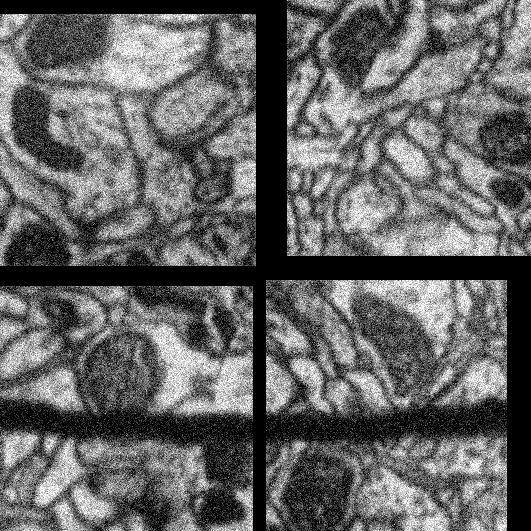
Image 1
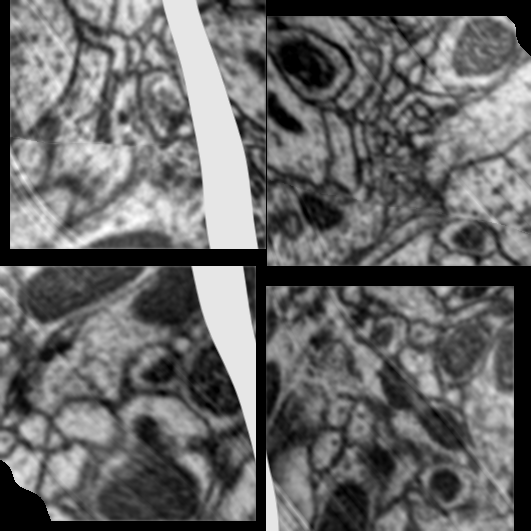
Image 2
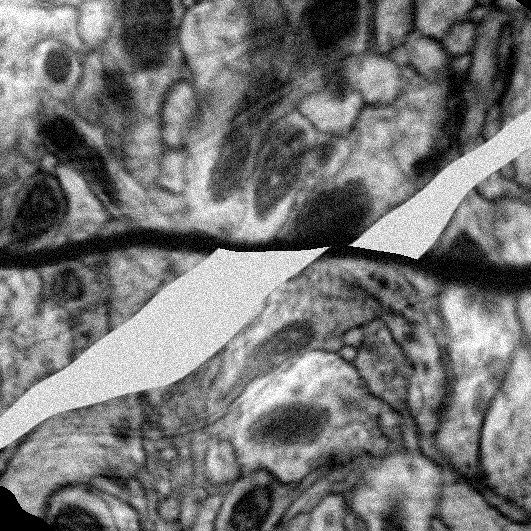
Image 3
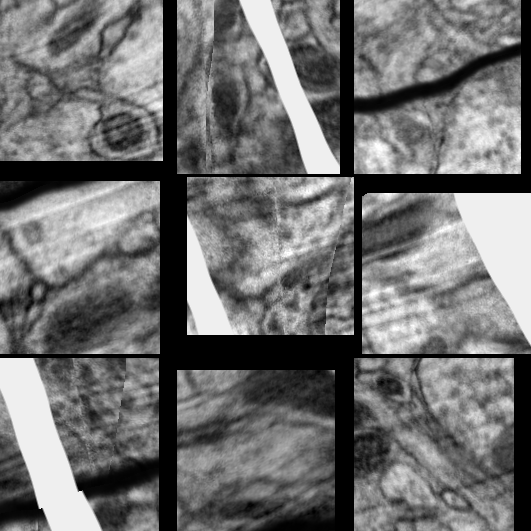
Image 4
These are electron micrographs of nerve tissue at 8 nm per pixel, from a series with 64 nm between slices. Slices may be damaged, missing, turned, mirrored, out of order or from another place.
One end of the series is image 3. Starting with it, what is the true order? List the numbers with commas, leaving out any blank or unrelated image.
3, 2, 4, 1

